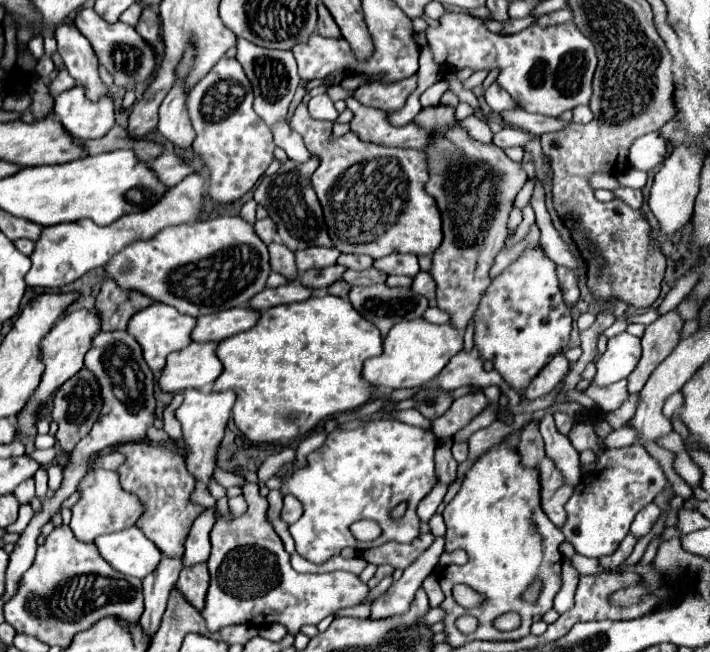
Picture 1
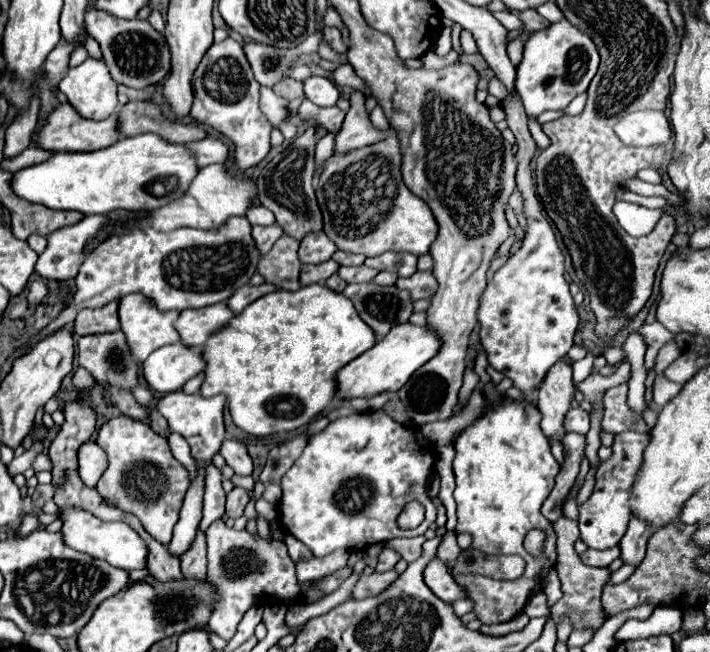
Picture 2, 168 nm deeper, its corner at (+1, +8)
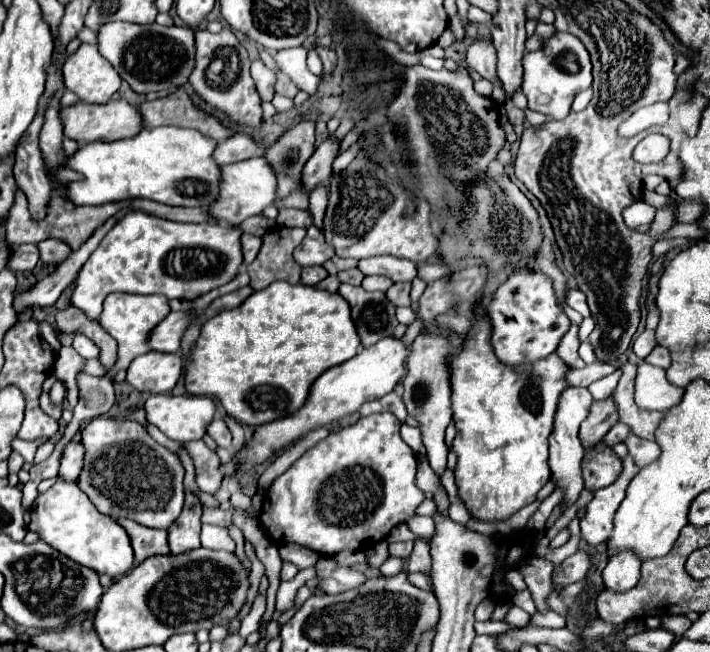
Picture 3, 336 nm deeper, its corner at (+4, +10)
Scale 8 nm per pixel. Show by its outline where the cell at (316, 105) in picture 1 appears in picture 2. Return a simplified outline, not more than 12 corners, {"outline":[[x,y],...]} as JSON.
{"outline":[[305,78],[303,90],[317,106],[335,106],[337,86],[329,78]]}

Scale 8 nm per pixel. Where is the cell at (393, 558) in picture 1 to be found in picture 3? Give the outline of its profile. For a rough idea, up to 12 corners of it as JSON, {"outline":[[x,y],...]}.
{"outline":[[424,540],[414,542],[408,556],[408,572],[430,570],[430,548]]}

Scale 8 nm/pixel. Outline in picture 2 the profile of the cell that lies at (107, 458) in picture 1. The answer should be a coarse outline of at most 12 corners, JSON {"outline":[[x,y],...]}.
{"outline":[[93,440],[79,448],[79,476],[93,488],[105,468],[105,452]]}

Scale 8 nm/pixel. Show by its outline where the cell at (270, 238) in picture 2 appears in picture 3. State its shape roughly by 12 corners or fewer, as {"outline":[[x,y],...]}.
{"outline":[[242,234],[242,252],[246,264],[256,258],[262,238]]}

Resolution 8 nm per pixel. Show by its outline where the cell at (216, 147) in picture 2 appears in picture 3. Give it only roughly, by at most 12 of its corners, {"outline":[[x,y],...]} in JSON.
{"outline":[[246,134],[216,146],[214,160],[234,164],[262,156],[262,144]]}

